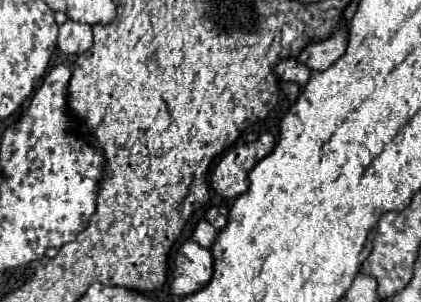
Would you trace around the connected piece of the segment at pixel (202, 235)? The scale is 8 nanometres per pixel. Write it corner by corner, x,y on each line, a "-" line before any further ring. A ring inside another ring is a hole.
200,222
196,228
194,228
194,234
192,234
192,240
204,248
210,248
214,244
214,238
216,238
218,230
210,224
210,222

